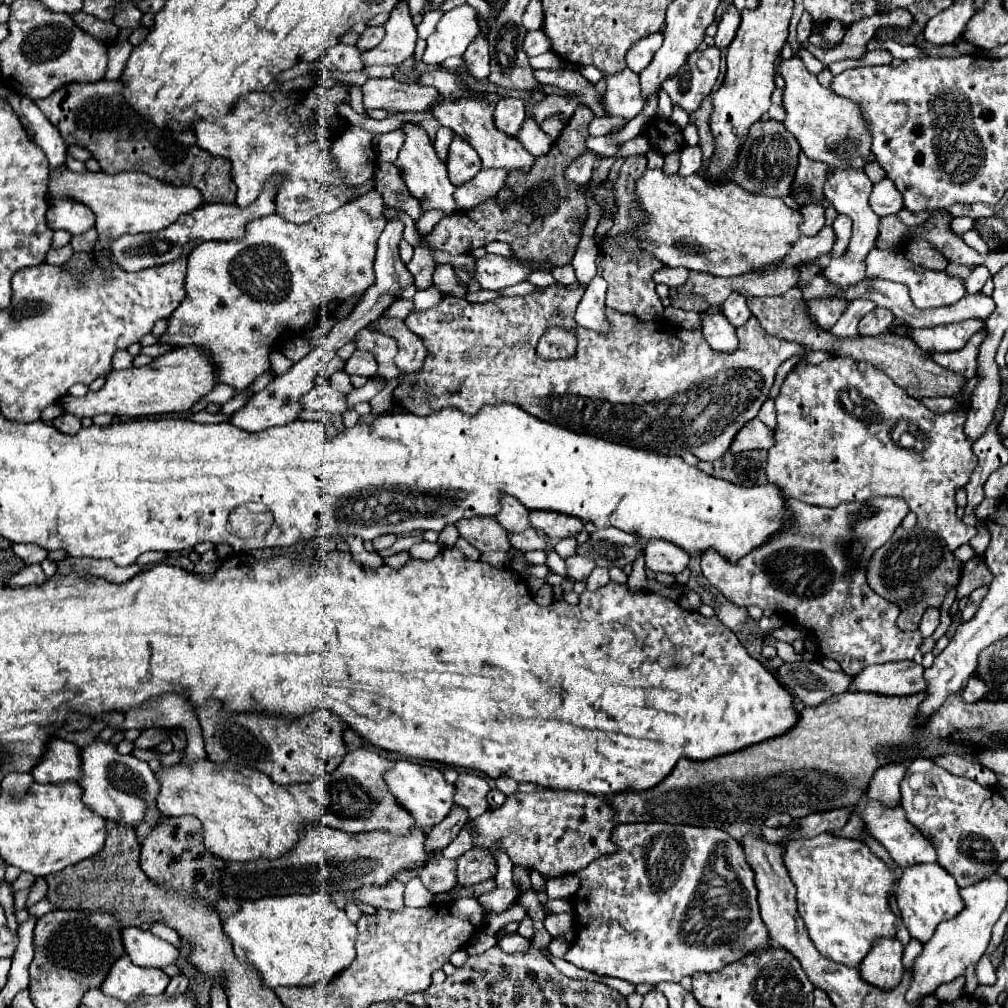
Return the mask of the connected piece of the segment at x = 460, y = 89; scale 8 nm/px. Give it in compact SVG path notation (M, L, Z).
M438 68L434 72L426 72L418 76L418 84L432 86L436 88L444 98L452 98L446 102L438 102L430 108L434 118L454 130L458 136L462 136L480 156L482 168L506 168L506 170L530 170L534 156L518 142L518 138L512 138L504 132L500 132L494 126L494 110L498 102L486 102L486 94L478 90L470 90L468 84L460 78L460 74L448 70L448 68Z

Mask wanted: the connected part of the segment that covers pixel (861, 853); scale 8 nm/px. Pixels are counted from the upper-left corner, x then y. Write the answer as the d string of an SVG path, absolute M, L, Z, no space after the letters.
M824 832L814 838L786 842L784 864L798 890L798 912L822 956L856 968L878 936L896 934L896 918L888 906L896 874L876 858L862 840Z

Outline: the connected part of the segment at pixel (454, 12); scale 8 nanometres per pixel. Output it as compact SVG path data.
M470 4L456 6L444 12L436 32L428 36L428 46L422 56L426 64L442 64L446 58L464 56L466 48L480 34L478 12Z

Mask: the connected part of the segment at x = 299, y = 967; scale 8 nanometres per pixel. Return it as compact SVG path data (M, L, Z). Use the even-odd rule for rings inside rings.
M328 894L276 896L244 902L236 914L224 920L224 932L242 960L250 960L266 986L310 986L330 982L354 960L356 926L336 908Z

